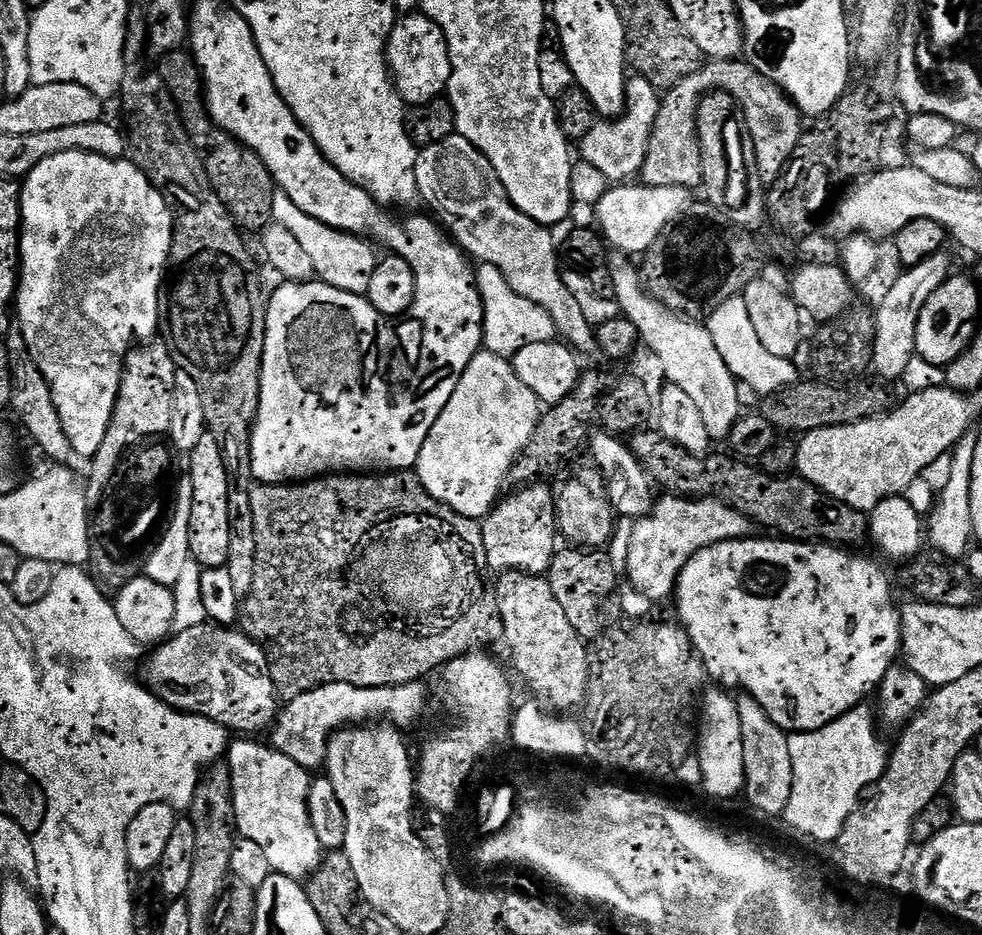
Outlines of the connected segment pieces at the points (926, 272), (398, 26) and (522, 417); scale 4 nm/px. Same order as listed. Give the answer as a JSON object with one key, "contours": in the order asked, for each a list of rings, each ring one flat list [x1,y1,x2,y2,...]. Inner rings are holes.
{"contours":[[[944,250,935,252,930,258,926,258,926,262,901,271,901,276,881,298,880,309,875,309,876,337,872,343,872,368,881,376,881,381,899,381,906,366,910,366,910,358,916,355,916,331,922,306,926,306,930,294,934,294,934,290,938,290,938,286,942,286,950,275,946,253]],[[404,14,397,19,392,33,388,36,388,70,392,73,392,83,396,86,397,94,402,97,405,105,415,106,431,100,441,99,447,93,452,63,450,50,444,37,444,31,430,17,423,14]],[[481,350,472,359,470,366,466,366,454,394,450,394,450,402,446,402,446,410,438,414,438,422,434,422,422,446,422,454,418,454,414,474,420,479,420,485,435,500,445,504,447,508,453,508,458,514,483,521,490,506,501,499,500,487,505,487,512,463,516,461,526,442,530,442,541,415,540,400,534,390,530,390,530,386,526,386,526,382,518,378,511,359]]]}

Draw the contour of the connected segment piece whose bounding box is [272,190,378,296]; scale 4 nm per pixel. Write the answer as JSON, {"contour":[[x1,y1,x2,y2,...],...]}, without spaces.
{"contour":[[279,190,274,194,272,219,275,223,286,226,286,230,290,230,294,238,298,238,298,243,303,246,307,256,314,262,316,276,321,281,337,287,338,290,348,291,350,294,363,296,367,293,370,286,370,274,374,274,378,263,378,256,372,253,373,245,367,239,352,236,348,232,339,232,337,228,331,228,302,214,302,210,298,210,294,202,290,202,287,194]]}

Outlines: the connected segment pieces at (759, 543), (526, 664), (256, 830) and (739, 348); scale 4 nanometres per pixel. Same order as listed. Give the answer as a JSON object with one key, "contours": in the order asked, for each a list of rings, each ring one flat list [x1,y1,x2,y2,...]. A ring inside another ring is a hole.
{"contours":[[[745,538,743,540,723,540,709,548,698,550,690,562,680,571,680,579,676,582,674,601,679,623,688,633,692,647,700,657,705,673,712,676,717,685,725,689,740,688,747,695,752,696,770,714,774,723,789,734,798,732,813,732,824,728,831,720,836,720,851,708,863,705,864,696,877,691,882,678,897,663,901,655,900,647,900,616,898,604,892,601,892,584,888,576,872,560,864,556,852,556,851,551,835,547,831,544,819,542,801,542,787,538,768,538,772,540,756,540]],[[506,572,497,580,500,581,497,584,495,581,494,595,502,614,503,643,512,651,512,660,524,675,531,695,549,709,558,708,560,712,579,709,588,694,589,645,570,626,543,575]],[[233,739,226,749,226,767,232,776,232,797,234,798,237,833,262,846,273,873,303,881,322,863,322,849,318,842,318,834,314,834,314,826,310,822,308,813,309,769,298,766,294,758,276,751,267,743,264,743,265,745,255,744,252,740,255,739]],[[743,295,731,296,722,306,718,306,707,317,706,326,710,330,710,338,714,338,714,346,718,346,718,354,722,354,722,362,730,366,730,374,736,376,739,383,754,386,761,397,767,398,774,392,781,392,791,384,797,383,796,369,809,373,813,360,813,341,802,338,798,349,791,358,778,358,778,354,770,354,766,346,758,339,754,326,750,323,750,310,746,310],[793,364,793,365,792,365]]]}

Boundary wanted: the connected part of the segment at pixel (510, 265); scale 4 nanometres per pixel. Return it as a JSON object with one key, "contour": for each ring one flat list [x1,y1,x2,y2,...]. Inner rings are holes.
{"contour":[[453,134,442,142,431,144,429,148,419,149,416,158,416,177,420,200,433,208,431,211,450,233,451,239,455,240,473,261,498,266,498,270,502,270,502,278,510,282,510,290,542,306,542,310,546,310,546,314,550,314,550,318,556,324,557,333,577,353,597,351,598,345,593,325,586,322,586,317,582,314,574,294,570,294,570,290,566,290,564,285,562,267,560,268,562,260,558,255,558,240,548,233,551,231,545,225,534,222,534,218,522,214,522,210,518,210,518,206,510,202,506,194,506,186,502,186,494,166,467,138]]}

